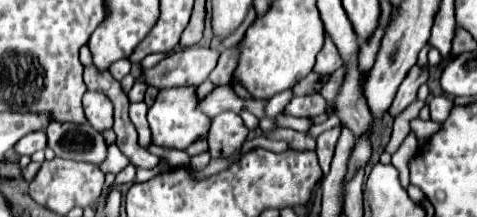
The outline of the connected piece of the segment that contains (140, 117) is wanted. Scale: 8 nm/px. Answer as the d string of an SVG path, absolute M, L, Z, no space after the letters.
M136 102L136 104L130 104L130 120L132 124L136 126L136 132L140 136L140 144L142 146L150 146L152 140L150 140L150 126L148 126L148 120L146 120L146 102Z

